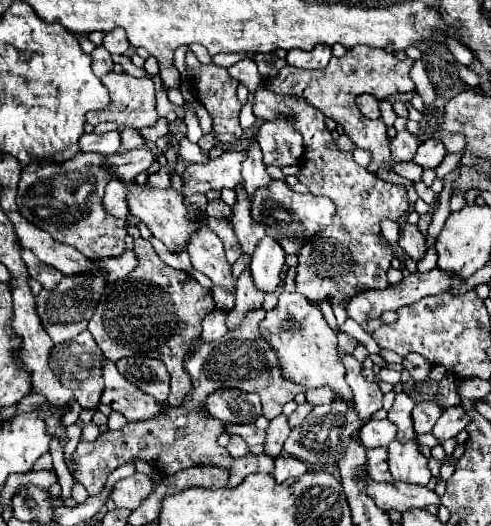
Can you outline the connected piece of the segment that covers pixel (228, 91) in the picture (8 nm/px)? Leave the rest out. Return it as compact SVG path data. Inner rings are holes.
M189 51L187 53L187 81L193 89L193 93L197 97L201 97L201 103L205 105L205 109L211 113L213 117L213 131L203 135L199 141L199 147L203 151L209 151L215 145L233 145L235 141L239 141L239 137L243 135L241 127L239 127L239 111L241 111L241 103L237 99L237 81L227 73L227 69L217 67L215 63L203 65L197 61L197 57Z

